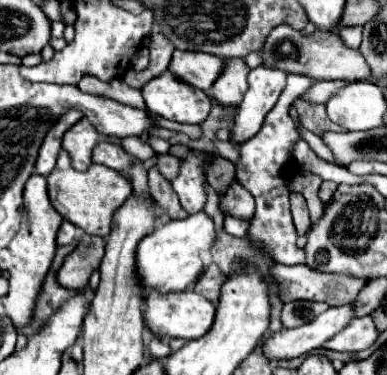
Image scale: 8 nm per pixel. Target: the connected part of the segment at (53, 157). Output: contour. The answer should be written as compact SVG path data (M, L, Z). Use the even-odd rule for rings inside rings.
M69 111L67 115L63 115L53 127L51 131L47 133L41 149L39 149L39 157L37 157L37 165L35 165L35 173L39 175L49 175L51 169L55 167L55 161L57 161L57 155L61 151L61 139L65 135L65 131L77 123L83 115L79 111Z

